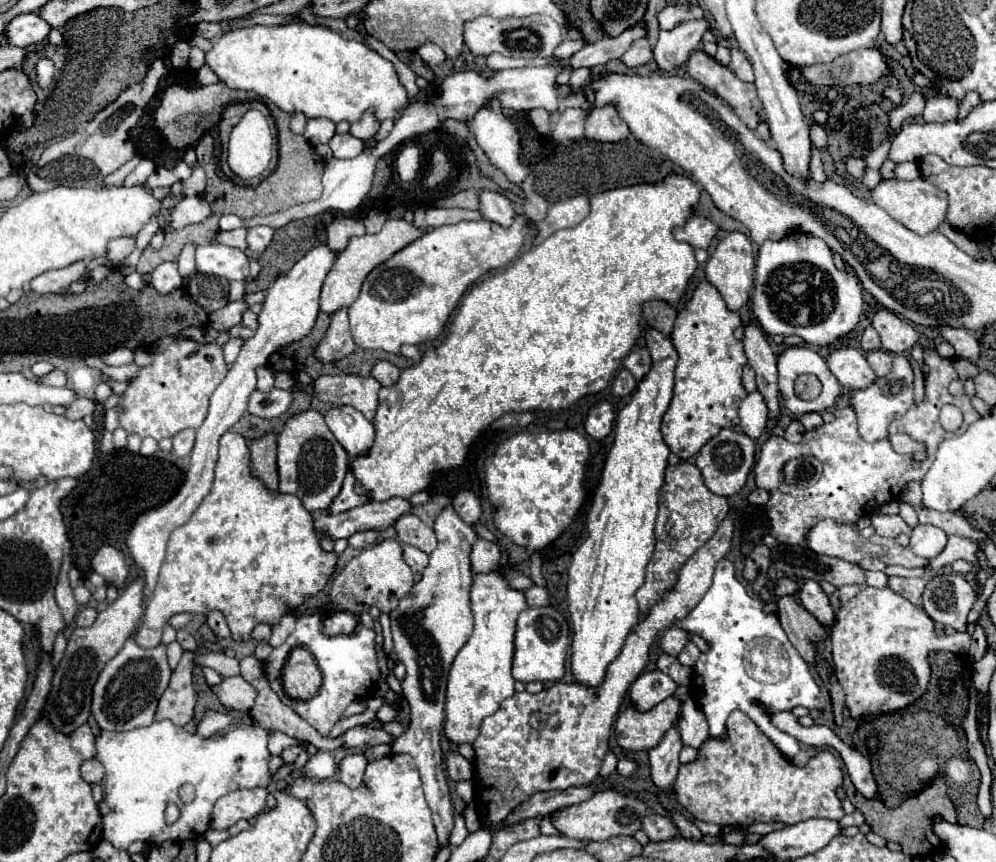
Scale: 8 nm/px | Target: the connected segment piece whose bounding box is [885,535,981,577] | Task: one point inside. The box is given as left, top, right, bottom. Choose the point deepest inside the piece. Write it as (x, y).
(958, 547)

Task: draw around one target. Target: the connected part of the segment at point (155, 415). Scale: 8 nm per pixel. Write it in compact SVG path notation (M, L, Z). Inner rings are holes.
M181 339L175 341L173 345L169 345L165 351L161 353L153 353L153 363L147 367L141 367L137 377L129 381L129 387L125 389L125 393L121 395L119 405L123 407L123 411L119 413L119 425L129 433L129 435L139 435L141 437L141 445L143 439L153 437L157 441L157 451L165 451L165 453L173 453L173 435L183 431L183 429L193 429L193 437L196 437L196 431L199 425L203 423L205 415L207 415L207 407L209 407L209 397L211 393L219 387L219 383L223 381L228 368L225 359L223 359L223 349L217 343L197 343L191 339Z

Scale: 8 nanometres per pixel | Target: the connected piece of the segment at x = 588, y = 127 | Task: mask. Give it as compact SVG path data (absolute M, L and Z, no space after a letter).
M605 105L603 109L591 109L585 121L585 137L595 139L595 141L605 141L605 143L615 143L621 141L629 135L627 125L615 113L615 105Z

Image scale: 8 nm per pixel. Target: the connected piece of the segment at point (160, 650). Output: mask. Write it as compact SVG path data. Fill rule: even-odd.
M133 637L127 639L123 649L103 667L93 685L91 713L105 731L131 731L151 725L157 701L169 685L171 667L167 663L167 647L159 643L155 649L143 649Z

